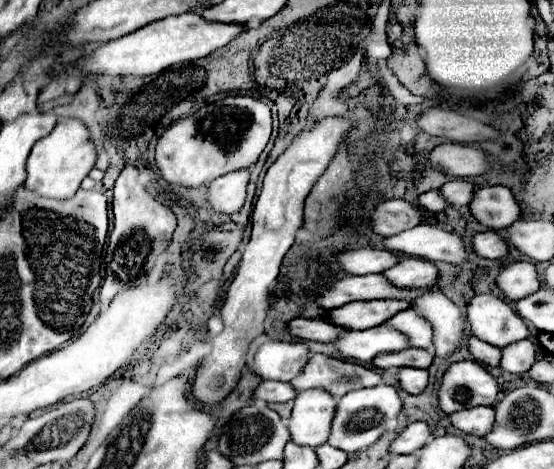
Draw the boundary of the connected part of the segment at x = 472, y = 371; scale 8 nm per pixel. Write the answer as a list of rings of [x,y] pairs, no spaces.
[[[462,360],[450,364],[444,372],[438,388],[438,402],[446,414],[452,414],[464,408],[492,406],[498,392],[498,384],[490,372],[474,360]]]

